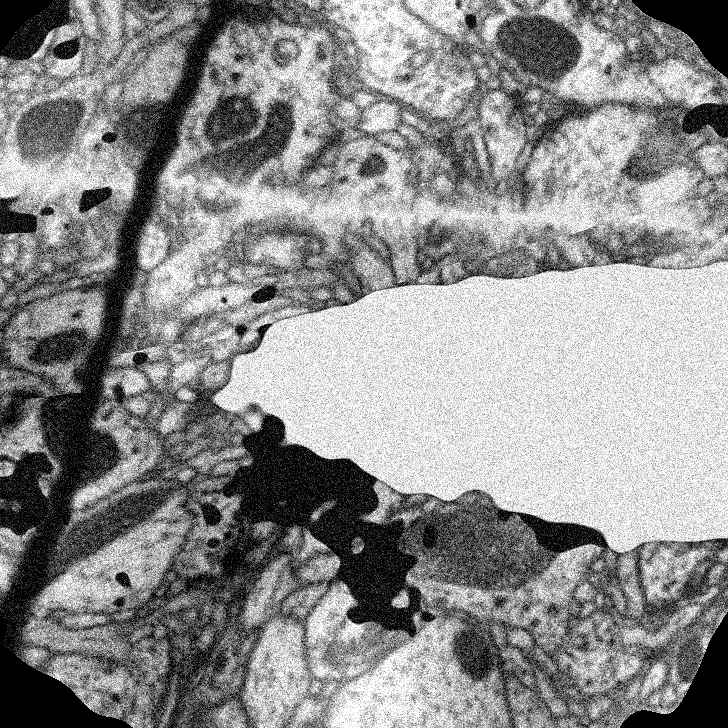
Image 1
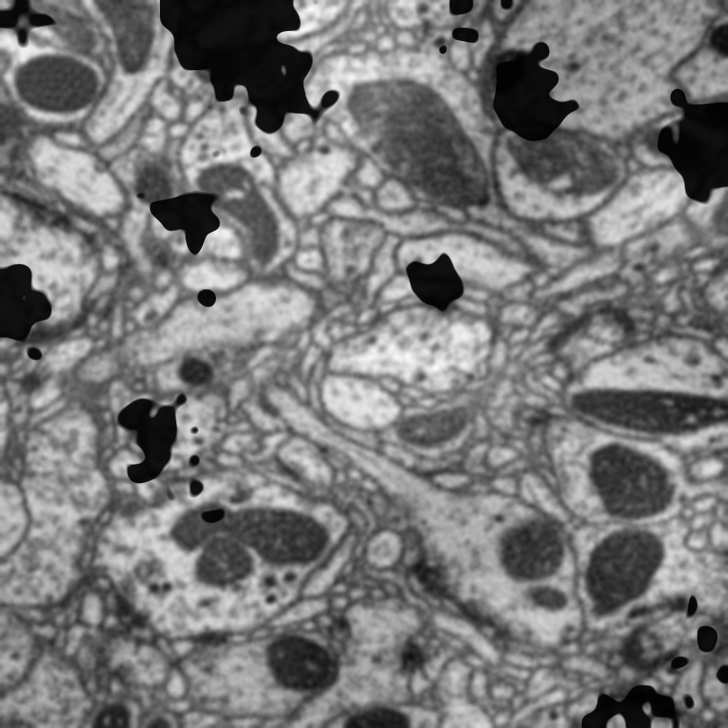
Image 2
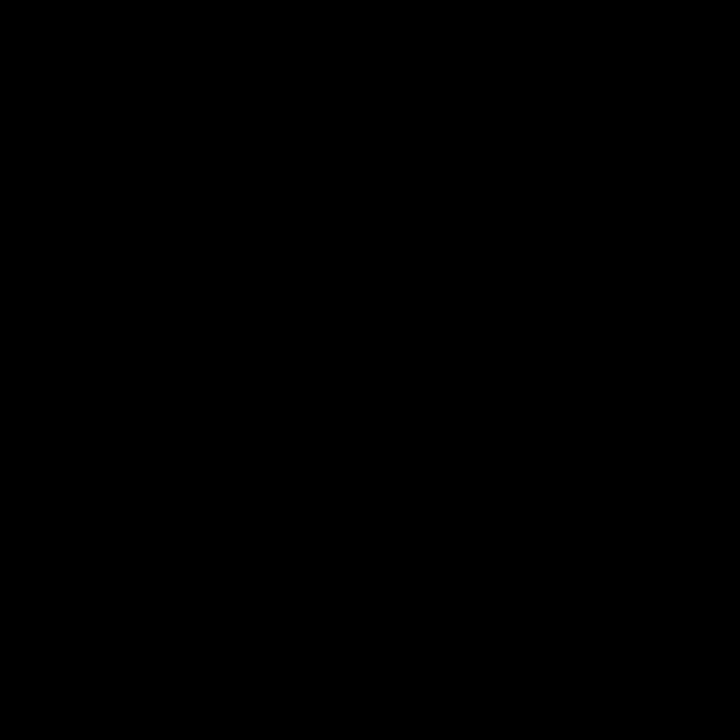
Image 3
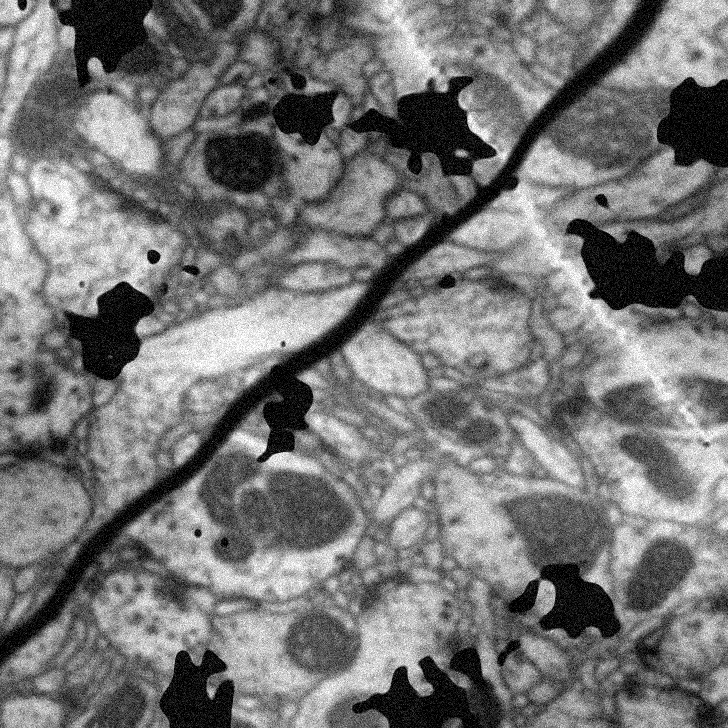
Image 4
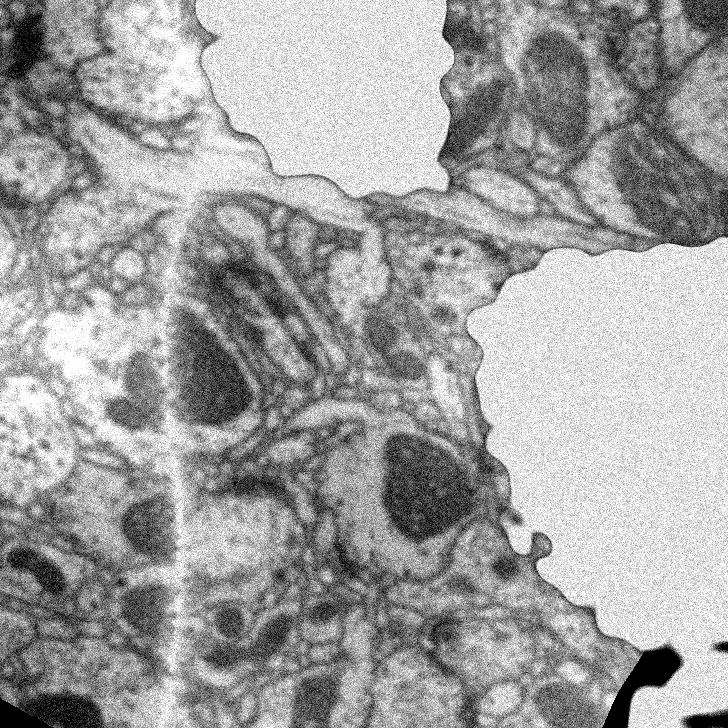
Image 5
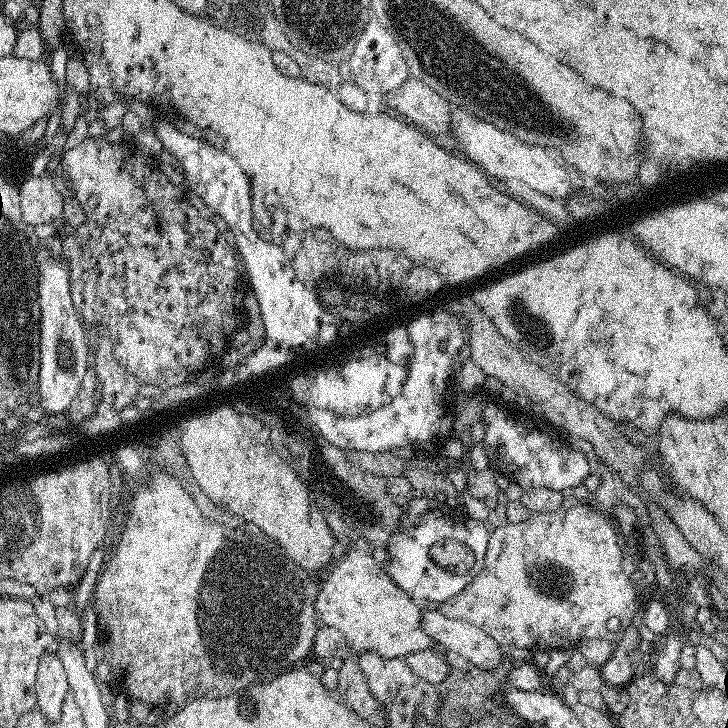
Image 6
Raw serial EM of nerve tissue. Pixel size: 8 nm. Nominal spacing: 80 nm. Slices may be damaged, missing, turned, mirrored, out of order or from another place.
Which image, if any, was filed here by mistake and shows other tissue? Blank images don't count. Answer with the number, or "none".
6

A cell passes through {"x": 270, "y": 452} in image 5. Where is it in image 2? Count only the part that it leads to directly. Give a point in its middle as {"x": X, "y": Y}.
{"x": 385, "y": 548}

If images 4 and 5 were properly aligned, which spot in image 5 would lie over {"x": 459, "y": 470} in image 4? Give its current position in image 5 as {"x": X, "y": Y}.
{"x": 370, "y": 392}

